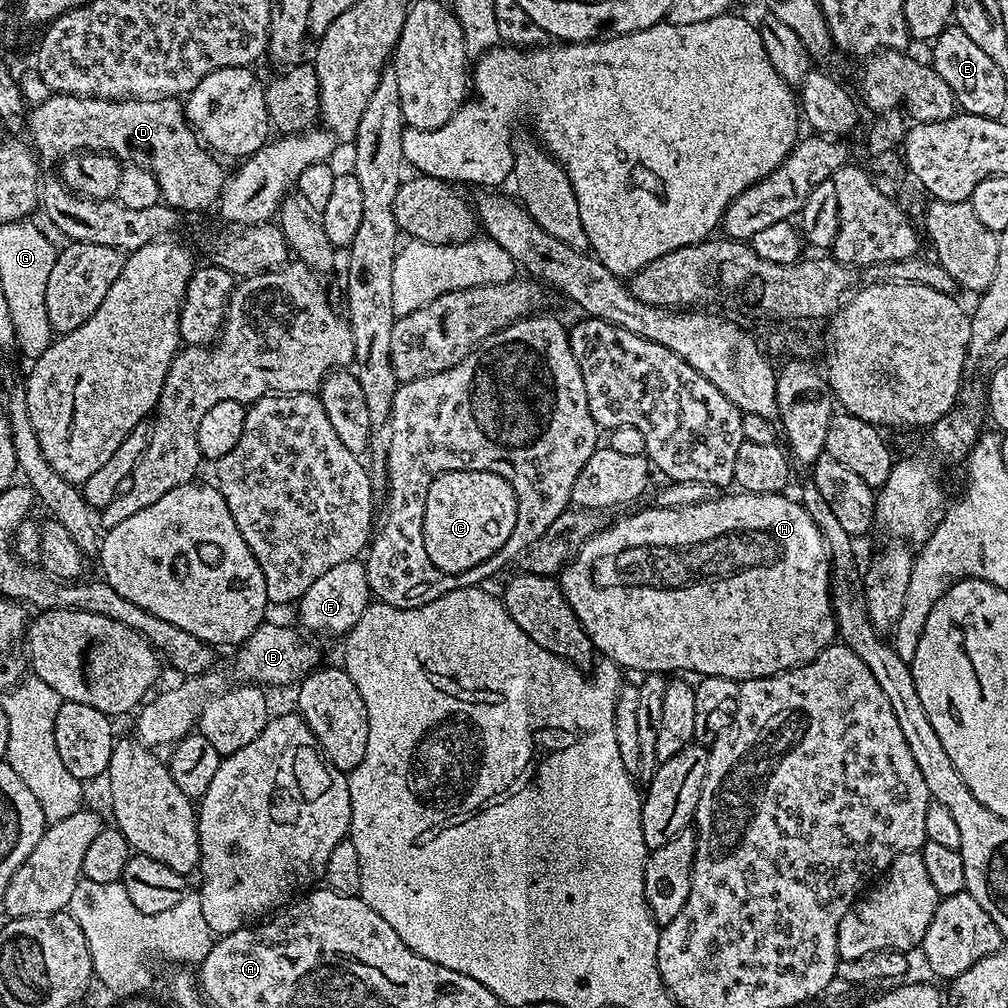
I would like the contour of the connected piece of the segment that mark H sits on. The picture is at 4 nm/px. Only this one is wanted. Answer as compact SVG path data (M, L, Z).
M733 491L733 496L721 494L716 500L704 500L694 506L662 508L651 506L620 520L617 524L601 527L578 549L575 557L564 565L558 576L560 589L570 602L578 622L586 630L593 649L621 669L633 668L639 674L688 674L697 672L697 677L721 676L743 682L773 676L803 664L809 664L823 648L837 639L836 619L832 613L830 577L832 561L828 558L828 544L818 530L814 518L806 511L799 499L788 497L784 492L754 494Z

